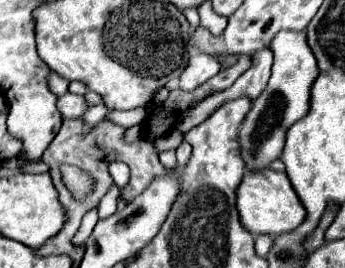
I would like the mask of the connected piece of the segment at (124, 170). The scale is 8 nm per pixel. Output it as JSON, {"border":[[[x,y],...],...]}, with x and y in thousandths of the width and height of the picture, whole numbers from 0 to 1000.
{"border":[[[328,604],[328,612],[316,619],[316,642],[322,642],[322,657],[328,657],[328,672],[333,672],[333,687],[339,687],[345,701],[357,701],[357,694],[368,687],[374,627],[368,627],[362,604]]]}

